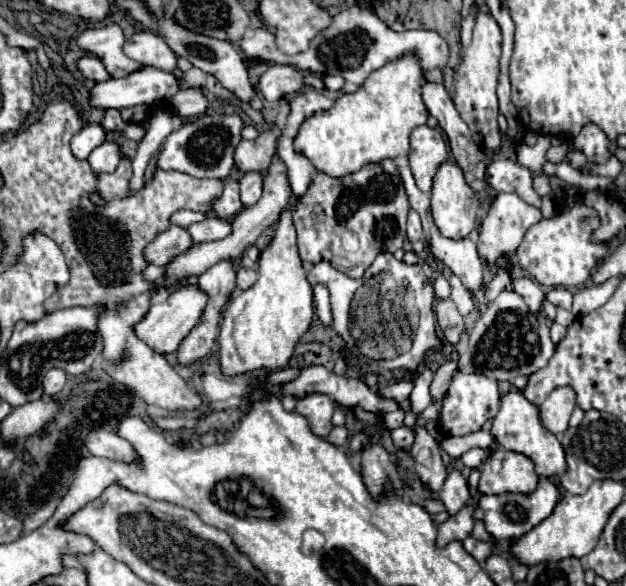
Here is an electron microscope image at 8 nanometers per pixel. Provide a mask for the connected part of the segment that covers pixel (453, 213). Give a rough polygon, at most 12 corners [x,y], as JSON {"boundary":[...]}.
{"boundary":[[458,164],[432,184],[432,216],[444,238],[476,228],[478,198]]}

